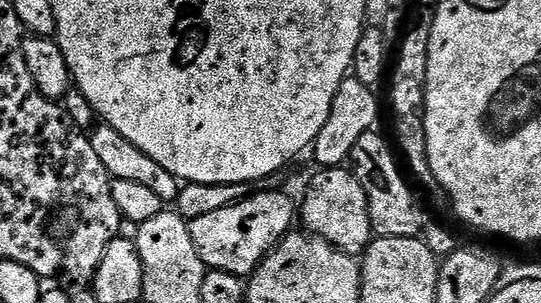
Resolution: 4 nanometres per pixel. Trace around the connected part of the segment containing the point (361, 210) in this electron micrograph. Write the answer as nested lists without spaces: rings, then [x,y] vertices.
[[[321,168],[316,172],[320,173],[313,175],[313,185],[309,187],[308,194],[304,197],[304,205],[302,201],[302,204],[299,206],[299,220],[301,222],[304,220],[303,228],[307,232],[313,233],[315,237],[320,237],[324,241],[329,241],[335,249],[340,249],[342,252],[351,255],[351,257],[359,258],[364,250],[367,249],[368,244],[374,240],[366,191],[362,191],[362,183],[358,183],[356,174],[352,172],[351,168]]]

